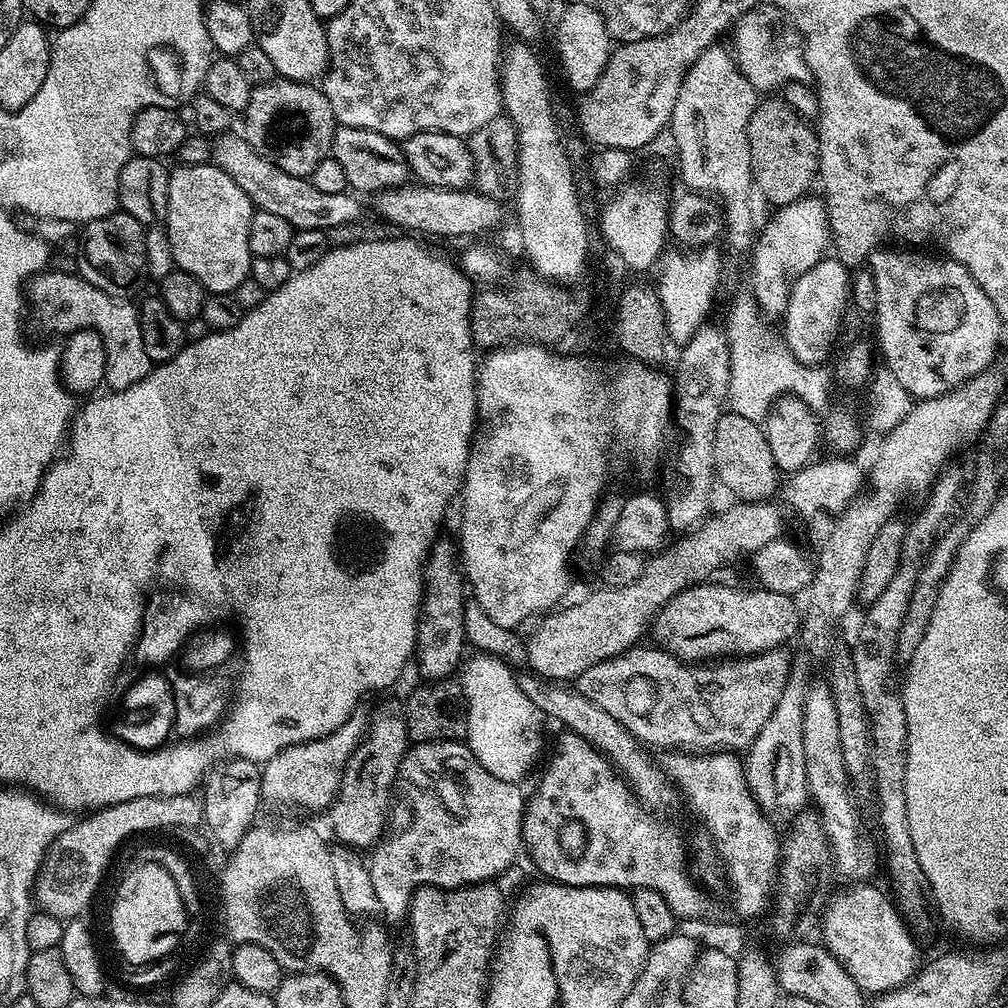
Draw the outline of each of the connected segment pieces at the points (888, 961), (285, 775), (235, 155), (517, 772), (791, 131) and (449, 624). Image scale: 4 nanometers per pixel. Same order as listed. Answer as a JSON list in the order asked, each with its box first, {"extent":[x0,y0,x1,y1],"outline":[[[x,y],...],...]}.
[{"extent":[822,884,921,994],"outline":[[[864,884],[861,888],[852,888],[845,896],[832,900],[828,909],[822,912],[822,936],[828,950],[836,957],[839,967],[846,969],[858,982],[865,993],[881,994],[904,985],[916,975],[921,967],[920,952],[916,949],[917,937],[913,935],[903,916],[900,915],[891,895],[872,884]]]},{"extent":[260,714,366,812],"outline":[[[353,714],[338,730],[326,734],[321,740],[307,740],[305,744],[295,744],[283,748],[277,756],[270,758],[264,765],[260,774],[260,794],[265,805],[281,804],[284,808],[309,808],[316,812],[319,808],[327,809],[336,799],[336,791],[340,788],[340,779],[344,773],[346,762],[350,754],[359,746],[366,735],[365,717]]]},{"extent":[211,130,361,230],"outline":[[[229,130],[215,137],[211,159],[216,167],[230,174],[230,178],[234,178],[234,182],[238,182],[242,190],[246,190],[246,194],[259,211],[278,214],[281,218],[286,218],[286,222],[290,222],[294,230],[298,228],[302,230],[326,229],[361,219],[360,204],[356,201],[359,199],[355,195],[348,192],[326,194],[316,189],[311,179],[286,174],[286,170],[278,170],[274,162],[262,158],[262,154],[254,151],[245,142],[243,135],[236,133],[235,136],[234,133],[235,131]]]},{"extent":[460,652,546,783],"outline":[[[483,652],[475,653],[476,655],[472,660],[471,658],[463,665],[460,681],[463,686],[464,699],[466,705],[465,716],[467,718],[467,737],[466,743],[470,748],[471,752],[478,762],[484,769],[489,770],[490,774],[494,774],[496,778],[500,778],[503,781],[510,781],[512,783],[519,783],[522,780],[522,777],[525,776],[526,772],[533,766],[541,748],[542,748],[542,732],[544,730],[544,723],[546,723],[546,717],[538,707],[529,700],[526,695],[520,690],[520,687],[517,684],[515,671],[509,666],[509,663],[502,659],[499,656],[493,654],[487,654]]]},{"extent":[748,98,820,206],"outline":[[[764,98],[757,103],[748,123],[748,141],[752,159],[752,182],[772,206],[789,204],[809,195],[811,184],[815,185],[820,171],[820,138],[817,129],[809,121],[801,118],[782,98]]]},{"extent":[414,539,466,681],"outline":[[[437,539],[424,560],[424,598],[420,602],[420,619],[416,622],[414,664],[420,667],[425,681],[447,680],[461,667],[466,647],[465,601],[466,577],[458,559],[457,545],[453,541],[451,544],[448,540]]]}]

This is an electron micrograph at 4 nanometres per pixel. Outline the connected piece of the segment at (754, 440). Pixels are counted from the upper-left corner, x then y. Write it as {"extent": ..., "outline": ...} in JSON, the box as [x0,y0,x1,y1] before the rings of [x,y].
{"extent":[714,410,782,503],"outline":[[[729,410],[721,413],[716,424],[714,460],[717,481],[745,503],[769,501],[779,491],[778,480],[782,476],[770,451],[768,435],[757,422]]]}

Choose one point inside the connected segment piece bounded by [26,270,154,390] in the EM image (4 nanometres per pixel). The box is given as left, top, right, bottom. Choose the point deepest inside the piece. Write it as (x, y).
(64, 302)

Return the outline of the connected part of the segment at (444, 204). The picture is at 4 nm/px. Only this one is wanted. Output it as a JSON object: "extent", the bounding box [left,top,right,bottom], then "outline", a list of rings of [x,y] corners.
{"extent":[371,182,501,238],"outline":[[[409,182],[400,184],[396,188],[387,188],[381,192],[375,193],[371,197],[372,204],[376,207],[376,212],[388,224],[410,228],[411,233],[416,231],[430,232],[438,236],[472,236],[468,238],[476,238],[479,232],[488,232],[500,220],[501,201],[492,200],[488,196],[475,190],[465,190],[463,188],[435,188],[434,186],[426,186],[419,182]]]}

